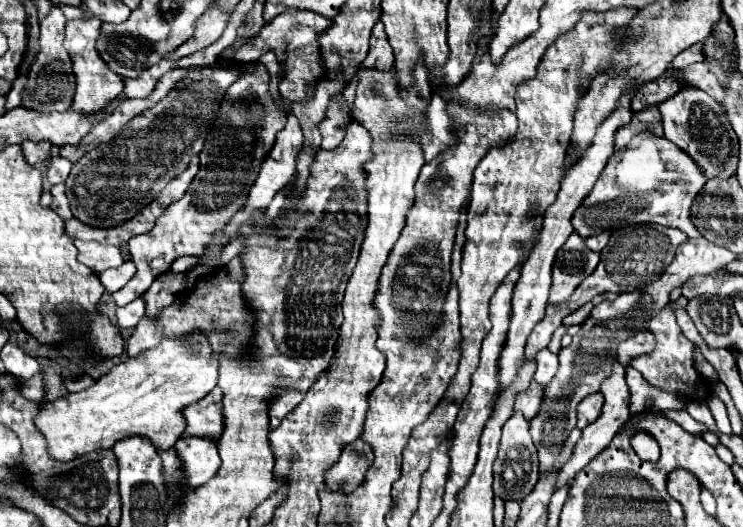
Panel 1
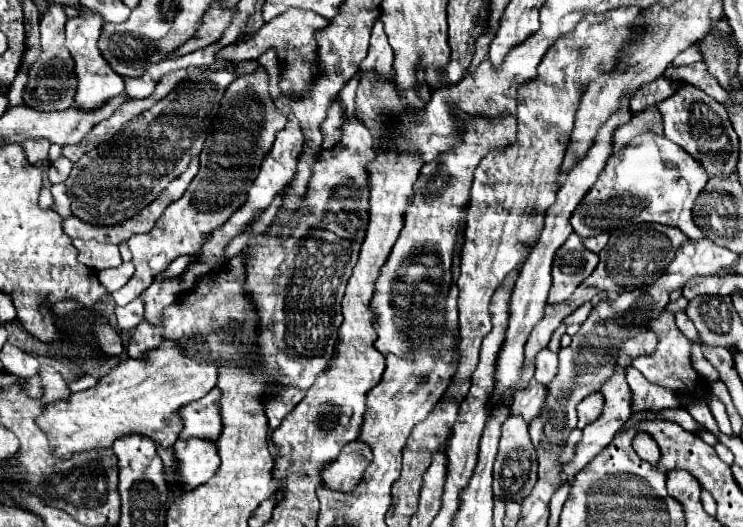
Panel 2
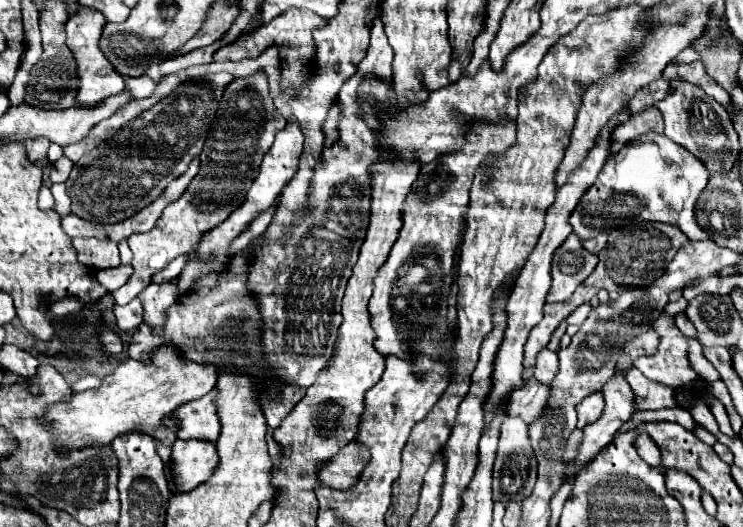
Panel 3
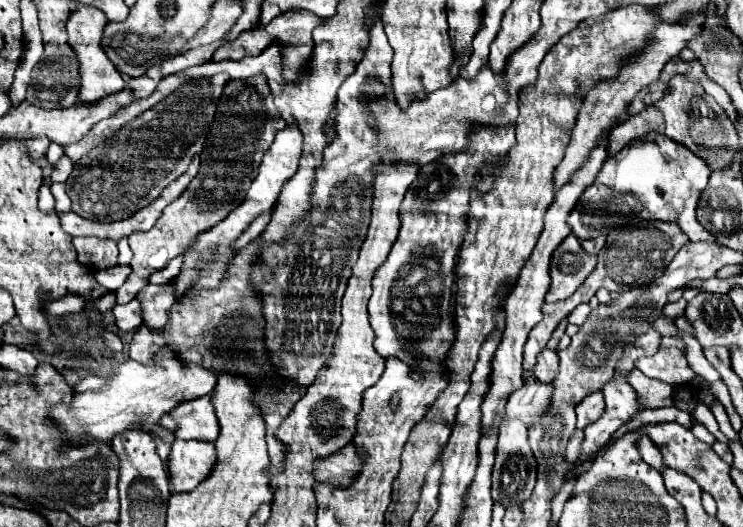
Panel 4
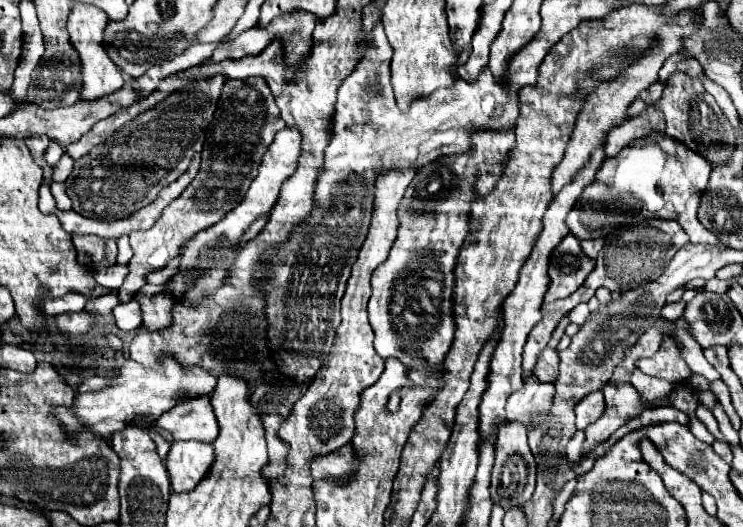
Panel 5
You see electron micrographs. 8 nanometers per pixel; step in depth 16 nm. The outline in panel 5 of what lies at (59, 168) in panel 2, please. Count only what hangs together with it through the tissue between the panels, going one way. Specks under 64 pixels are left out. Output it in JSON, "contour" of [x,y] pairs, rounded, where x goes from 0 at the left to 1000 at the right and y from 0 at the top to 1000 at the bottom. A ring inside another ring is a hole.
{"contour":[[[86,292],[86,296],[78,304],[78,311],[73,315],[70,342],[73,342],[73,345],[89,345],[89,338],[92,338],[94,326],[97,326],[97,315],[100,315],[100,304],[97,304],[92,292]]]}

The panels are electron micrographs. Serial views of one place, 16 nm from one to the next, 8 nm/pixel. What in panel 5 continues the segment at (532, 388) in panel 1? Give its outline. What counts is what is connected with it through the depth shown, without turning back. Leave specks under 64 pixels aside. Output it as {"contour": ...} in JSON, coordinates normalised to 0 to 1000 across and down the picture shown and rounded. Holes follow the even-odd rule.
{"contour":[[[719,713],[708,717],[703,740],[692,744],[682,759],[681,784],[692,782],[692,789],[684,793],[703,797],[708,808],[724,805],[727,789],[732,789],[738,774],[743,774],[743,740],[743,729],[732,729]]]}

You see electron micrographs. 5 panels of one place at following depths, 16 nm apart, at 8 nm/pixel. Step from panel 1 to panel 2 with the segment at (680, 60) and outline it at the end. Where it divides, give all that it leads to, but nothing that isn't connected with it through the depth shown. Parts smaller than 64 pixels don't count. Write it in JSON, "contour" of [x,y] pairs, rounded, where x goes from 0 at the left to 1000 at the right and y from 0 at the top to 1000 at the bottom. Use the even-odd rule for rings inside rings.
{"contour":[[[937,85],[926,89],[923,95],[918,97],[910,110],[904,116],[904,123],[923,125],[937,118],[937,102],[941,102]]]}

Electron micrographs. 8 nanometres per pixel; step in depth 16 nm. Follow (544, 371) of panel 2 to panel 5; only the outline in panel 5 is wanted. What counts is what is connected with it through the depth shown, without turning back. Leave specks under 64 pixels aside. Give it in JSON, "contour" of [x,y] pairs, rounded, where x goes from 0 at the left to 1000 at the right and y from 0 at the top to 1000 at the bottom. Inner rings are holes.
{"contour":[[[732,660],[719,694],[719,713],[727,725],[743,725],[748,721],[748,706],[751,706],[751,668],[743,660]]]}

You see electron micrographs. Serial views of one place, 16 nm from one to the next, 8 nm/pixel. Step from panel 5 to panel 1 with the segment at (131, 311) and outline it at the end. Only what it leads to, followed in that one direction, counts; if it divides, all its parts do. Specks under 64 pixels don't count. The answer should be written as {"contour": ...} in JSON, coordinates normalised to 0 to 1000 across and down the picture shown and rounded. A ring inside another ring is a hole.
{"contour":[[[183,565],[178,577],[172,581],[164,581],[156,588],[156,600],[159,600],[159,619],[162,622],[180,622],[191,600],[197,596],[197,577],[191,565]]]}

